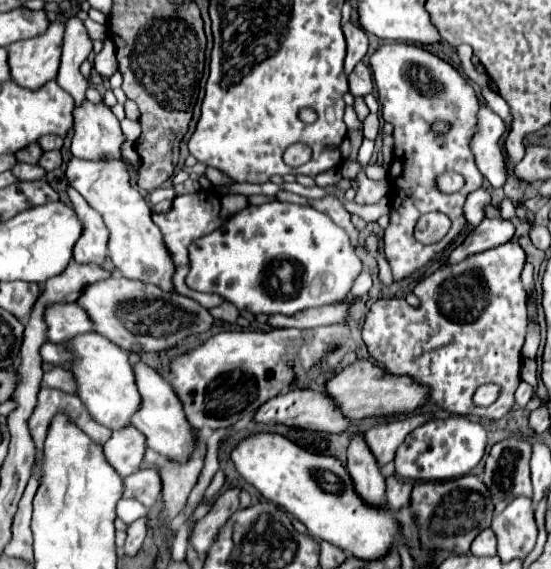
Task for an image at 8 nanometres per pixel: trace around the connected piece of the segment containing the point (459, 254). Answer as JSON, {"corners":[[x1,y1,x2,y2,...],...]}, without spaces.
{"corners":[[483,219,467,237,465,241,455,247,449,255,449,259,445,261,445,265,455,265,463,259,467,259,469,255,481,253,485,249,493,249,497,245,503,245,507,241,511,241,515,233,515,227,511,221,503,221,503,219]]}

